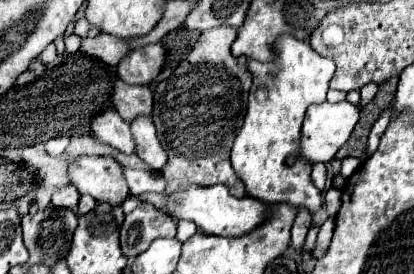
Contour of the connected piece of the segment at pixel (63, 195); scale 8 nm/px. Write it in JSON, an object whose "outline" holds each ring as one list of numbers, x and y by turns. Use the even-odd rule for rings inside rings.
{"outline":[[66,185,66,187,62,187,60,191,56,191,52,195,52,205,54,207,70,207,72,209,72,207,76,207,78,199,80,199,80,193,76,191,76,187]]}

